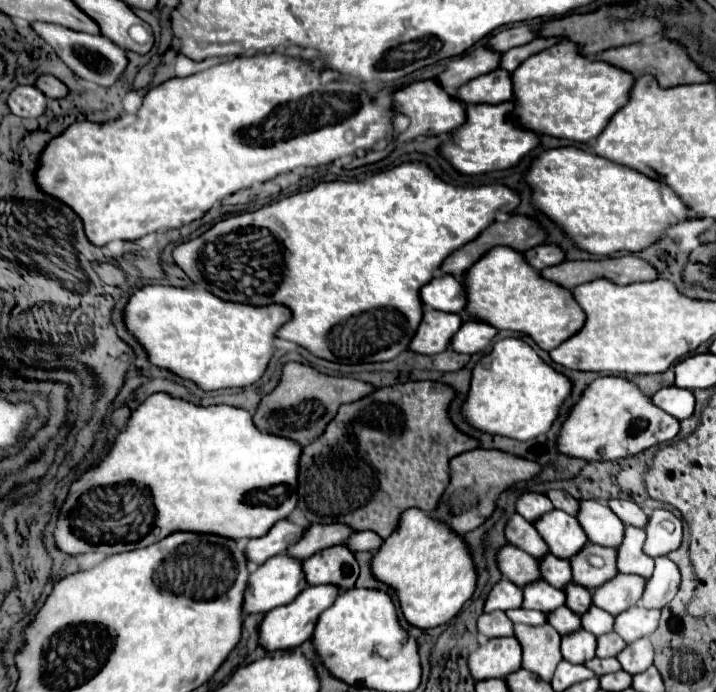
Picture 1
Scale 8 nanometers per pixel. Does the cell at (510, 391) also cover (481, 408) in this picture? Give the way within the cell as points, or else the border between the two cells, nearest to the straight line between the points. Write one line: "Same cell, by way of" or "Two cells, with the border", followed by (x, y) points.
Same cell, by way of (485, 414)

